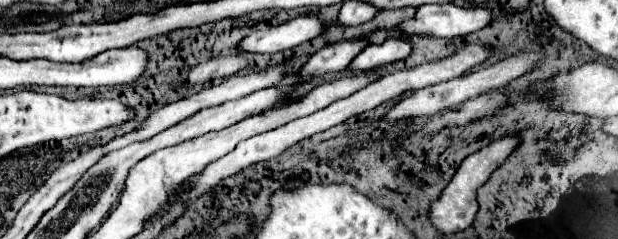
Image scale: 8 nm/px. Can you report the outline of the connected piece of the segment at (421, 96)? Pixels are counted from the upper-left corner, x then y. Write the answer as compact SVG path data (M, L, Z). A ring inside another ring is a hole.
M521 52L517 56L511 56L511 58L505 58L503 62L497 62L495 66L489 66L485 70L479 70L479 72L473 72L473 74L465 74L465 76L459 76L459 78L453 78L453 80L447 80L447 82L441 82L441 84L433 84L433 86L427 86L427 88L421 88L421 90L415 90L413 94L405 96L403 100L399 100L395 106L389 108L389 112L383 116L383 120L387 122L397 122L397 120L407 120L407 118L417 118L417 116L435 116L435 114L441 114L443 110L447 108L453 108L457 104L463 104L465 100L469 98L475 98L475 96L481 96L493 88L499 88L499 86L505 86L507 82L511 82L513 78L521 76L521 74L527 74L531 68L537 66L537 60L541 58L541 54L533 54L533 52Z

